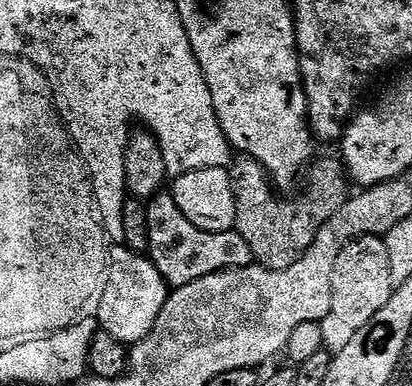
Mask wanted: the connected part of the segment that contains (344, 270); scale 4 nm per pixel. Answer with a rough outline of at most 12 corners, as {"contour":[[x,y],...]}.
{"contour":[[385,237],[353,238],[332,268],[333,321],[364,328],[394,295]]}

